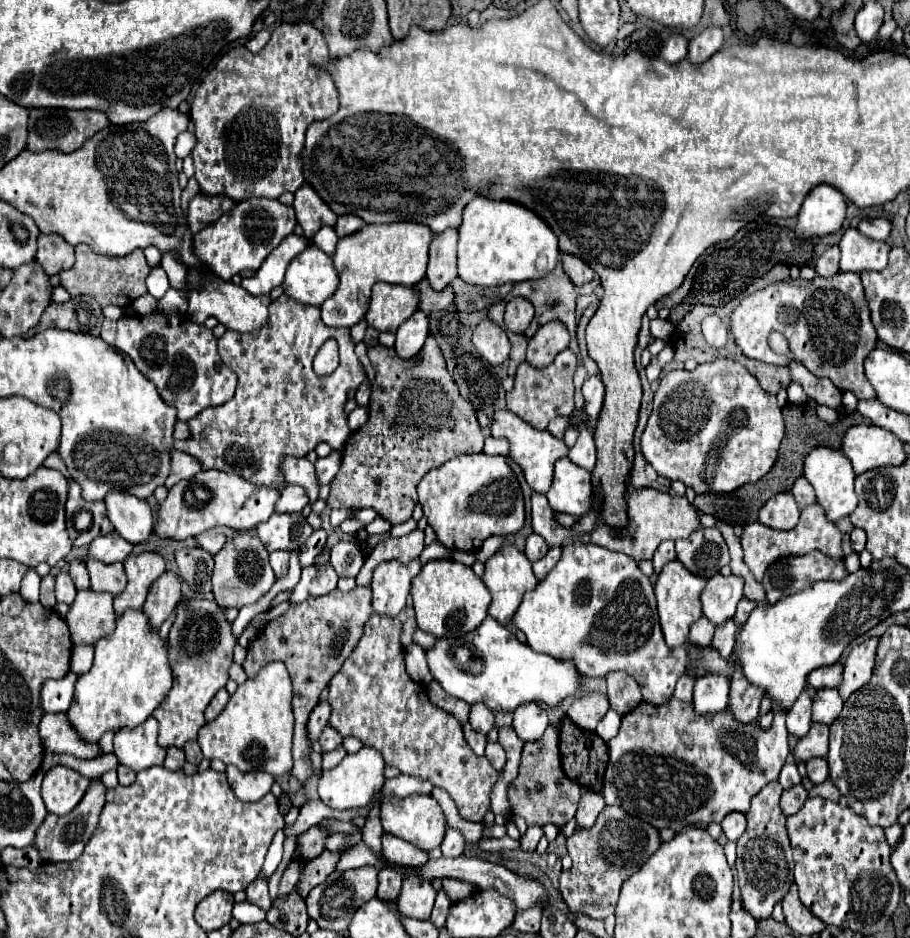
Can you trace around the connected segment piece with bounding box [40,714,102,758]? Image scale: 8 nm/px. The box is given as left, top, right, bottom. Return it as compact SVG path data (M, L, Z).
M46 714L40 722L40 738L46 748L46 752L54 754L72 754L76 758L98 758L102 756L100 744L86 746L74 730L70 730L70 722L66 722L66 714Z

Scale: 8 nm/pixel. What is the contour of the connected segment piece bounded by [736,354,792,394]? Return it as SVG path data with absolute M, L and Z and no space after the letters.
M738 354L736 360L742 362L750 370L750 374L754 374L754 378L760 382L760 386L770 394L776 394L776 390L780 390L782 386L788 386L788 382L792 382L790 370L786 370L786 368L776 368L776 366L770 366L764 362L748 360L744 354L742 356Z

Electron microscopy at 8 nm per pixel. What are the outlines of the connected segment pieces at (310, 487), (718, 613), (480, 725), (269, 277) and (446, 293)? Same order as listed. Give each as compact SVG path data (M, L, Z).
M284 458L282 462L282 472L286 476L288 484L298 484L306 490L310 502L314 504L318 500L318 478L316 478L316 468L312 462L306 458Z
M714 574L708 582L706 588L702 590L702 614L714 624L714 626L724 626L736 612L736 604L744 598L744 578L740 576L722 576Z
M474 704L470 710L470 724L474 730L488 734L494 726L494 712L486 710L486 706L482 704Z
M290 234L280 242L276 250L272 250L270 258L254 272L254 276L242 280L241 286L244 286L250 294L268 294L272 288L282 286L284 282L284 272L288 264L306 248L308 240L300 238L296 234Z
M424 278L422 282L418 282L418 286L414 286L414 290L420 296L420 310L426 314L432 314L438 310L448 310L454 304L454 290L450 286L442 292L436 292Z

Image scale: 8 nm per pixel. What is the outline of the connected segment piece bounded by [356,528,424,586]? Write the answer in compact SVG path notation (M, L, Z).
M412 530L406 536L400 538L386 538L384 542L380 542L370 556L366 558L362 570L356 576L356 584L366 586L372 580L372 572L380 562L386 560L400 560L400 562L412 562L414 558L420 556L420 552L424 550L424 532L422 530Z

